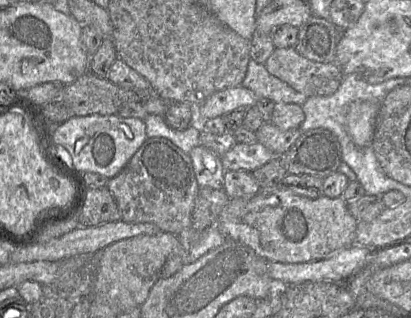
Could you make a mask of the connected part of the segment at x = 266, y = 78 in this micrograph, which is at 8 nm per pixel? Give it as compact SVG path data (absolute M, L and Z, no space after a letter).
M252 58L249 60L242 86L274 103L297 103L302 106L308 99L303 93L296 91L287 83L270 74L264 64Z

